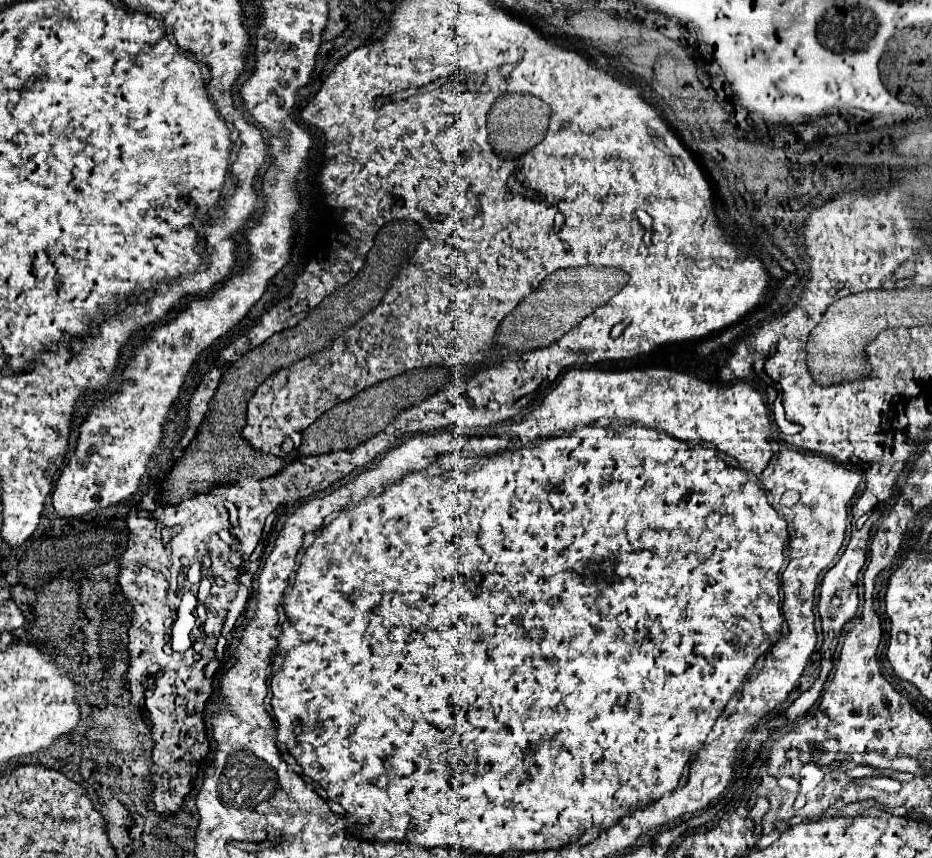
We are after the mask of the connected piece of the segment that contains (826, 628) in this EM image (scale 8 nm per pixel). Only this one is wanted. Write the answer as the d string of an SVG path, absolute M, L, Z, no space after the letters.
M869 517L862 528L858 529L852 525L852 532L850 540L846 546L842 557L838 559L838 563L824 575L822 579L822 587L820 587L820 603L818 603L818 613L820 613L820 619L822 619L822 633L824 636L822 645L822 659L821 670L817 680L812 687L803 692L791 705L788 707L784 715L788 715L792 721L796 717L802 717L804 713L802 711L808 711L821 695L824 684L827 680L829 673L832 670L832 653L836 649L838 643L838 637L846 625L846 621L850 621L856 611L858 611L858 573L860 569L864 567L864 561L867 558L867 545L870 540L870 530L872 527L873 517Z

